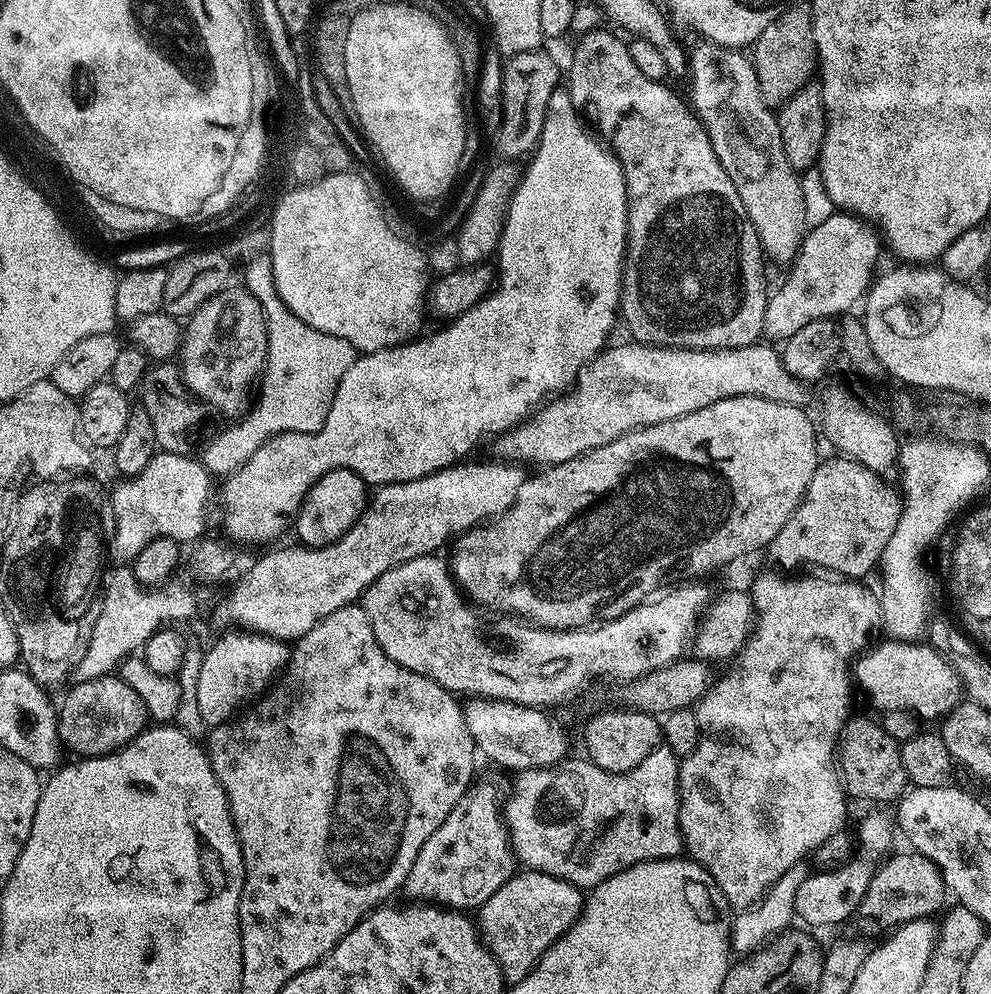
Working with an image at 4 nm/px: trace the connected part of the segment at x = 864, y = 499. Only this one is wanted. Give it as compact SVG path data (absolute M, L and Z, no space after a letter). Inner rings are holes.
M844 456L817 463L804 500L786 518L786 526L768 543L766 555L780 568L813 564L840 578L864 578L877 567L894 526L901 503L892 498L885 481L866 466Z

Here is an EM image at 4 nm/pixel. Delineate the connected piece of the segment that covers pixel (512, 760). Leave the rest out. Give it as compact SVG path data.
M472 698L463 705L466 718L466 730L470 730L470 738L476 744L477 753L488 760L493 760L500 768L513 768L519 774L527 768L551 768L569 755L568 736L551 720L547 711L538 708L527 708L521 704L504 701L488 701Z

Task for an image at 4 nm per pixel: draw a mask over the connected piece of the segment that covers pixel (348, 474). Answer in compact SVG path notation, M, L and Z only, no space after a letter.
M352 469L330 470L310 486L296 512L294 528L296 524L296 532L300 535L299 543L310 548L333 544L352 529L354 522L358 522L358 518L368 507L369 499L369 485L358 474L354 474Z

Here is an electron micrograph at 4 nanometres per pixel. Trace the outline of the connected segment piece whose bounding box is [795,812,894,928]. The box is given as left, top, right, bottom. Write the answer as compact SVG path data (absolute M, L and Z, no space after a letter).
M884 812L866 813L860 820L860 829L856 832L857 837L855 836L858 851L851 859L832 869L831 872L817 871L815 874L805 875L802 886L798 886L796 891L795 915L799 919L801 916L806 923L813 924L816 928L828 928L831 924L840 924L851 916L853 919L870 886L870 878L876 873L881 861L893 851L892 828L894 832L894 820L889 813L888 816Z

